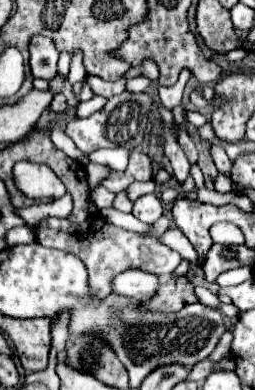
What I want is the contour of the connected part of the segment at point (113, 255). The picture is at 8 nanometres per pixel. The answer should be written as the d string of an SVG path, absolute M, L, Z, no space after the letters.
M48 217L48 219L42 219L40 225L36 227L36 239L45 247L69 251L80 257L88 269L88 285L90 285L92 299L106 299L110 295L112 277L128 267L136 267L136 269L154 273L158 277L170 275L178 267L182 257L176 251L168 249L166 245L158 243L158 237L168 227L170 227L170 221L166 217L162 217L152 225L150 233L142 235L142 233L132 233L132 231L114 227L114 225L106 223L104 219L90 217L88 231L78 231L68 219Z

